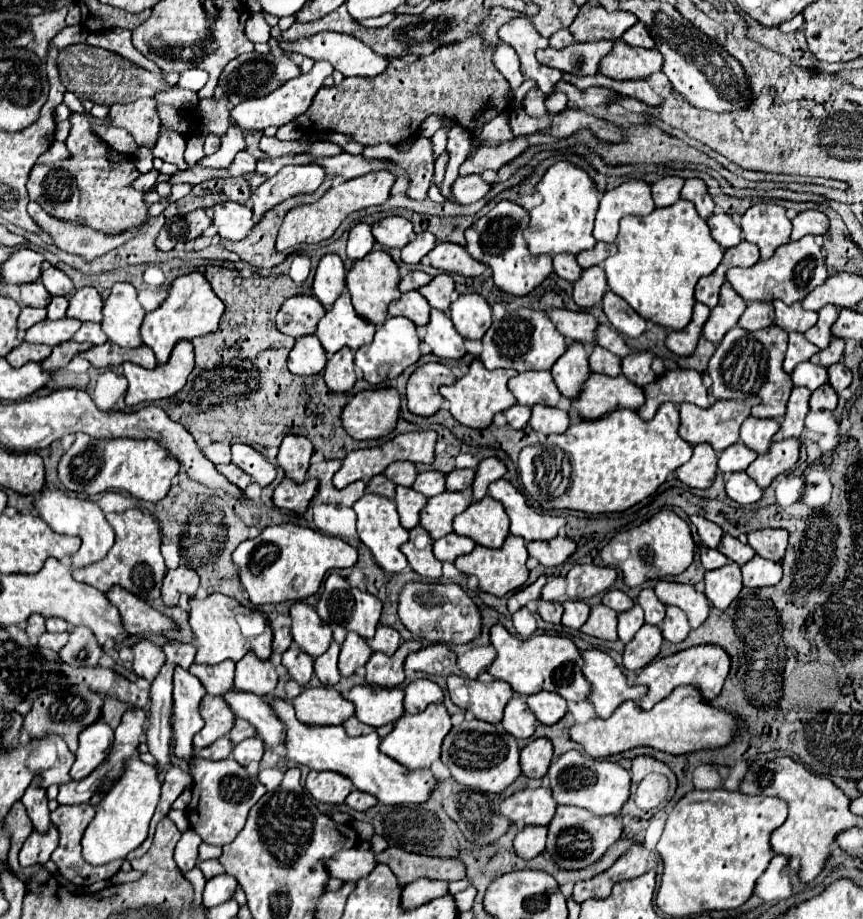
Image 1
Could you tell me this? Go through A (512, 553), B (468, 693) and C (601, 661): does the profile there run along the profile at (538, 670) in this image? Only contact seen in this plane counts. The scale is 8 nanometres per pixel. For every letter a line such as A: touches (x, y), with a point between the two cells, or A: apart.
A: apart
B: touches (505, 682)
C: touches (584, 676)

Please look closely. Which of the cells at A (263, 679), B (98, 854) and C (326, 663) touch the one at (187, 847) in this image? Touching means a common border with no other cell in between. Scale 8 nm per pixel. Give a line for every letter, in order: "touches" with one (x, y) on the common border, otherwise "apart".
A: apart
B: apart
C: apart

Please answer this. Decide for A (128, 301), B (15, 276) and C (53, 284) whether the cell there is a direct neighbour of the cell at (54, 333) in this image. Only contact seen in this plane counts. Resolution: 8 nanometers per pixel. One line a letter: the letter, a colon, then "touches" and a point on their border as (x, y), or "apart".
A: apart
B: apart
C: apart

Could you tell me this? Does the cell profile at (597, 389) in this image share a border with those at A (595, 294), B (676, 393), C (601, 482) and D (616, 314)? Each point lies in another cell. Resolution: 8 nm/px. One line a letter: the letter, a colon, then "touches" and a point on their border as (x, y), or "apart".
A: apart
B: touches (644, 399)
C: touches (610, 412)
D: apart

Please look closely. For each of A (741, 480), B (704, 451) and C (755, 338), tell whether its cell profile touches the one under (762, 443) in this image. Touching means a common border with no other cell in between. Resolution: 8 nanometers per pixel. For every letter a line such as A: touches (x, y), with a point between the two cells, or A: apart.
A: apart
B: apart
C: touches (764, 418)

